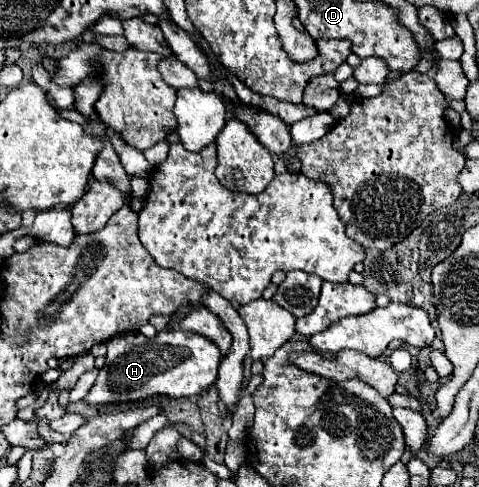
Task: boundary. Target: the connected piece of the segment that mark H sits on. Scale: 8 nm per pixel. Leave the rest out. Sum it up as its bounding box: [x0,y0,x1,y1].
[85,331,221,403]

